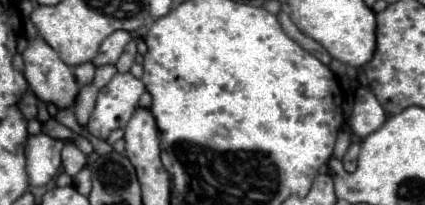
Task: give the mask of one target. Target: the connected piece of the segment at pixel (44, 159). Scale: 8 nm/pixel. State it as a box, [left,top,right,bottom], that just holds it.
[26,133,62,187]

